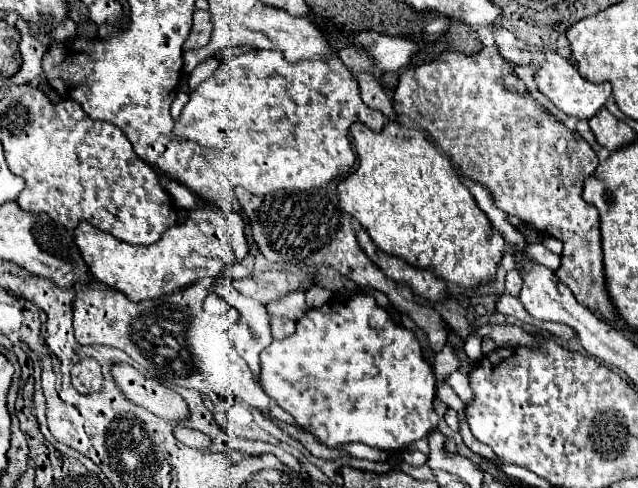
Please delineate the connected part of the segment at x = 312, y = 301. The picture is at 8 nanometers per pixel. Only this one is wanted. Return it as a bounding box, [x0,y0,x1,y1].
[305,285,331,309]

